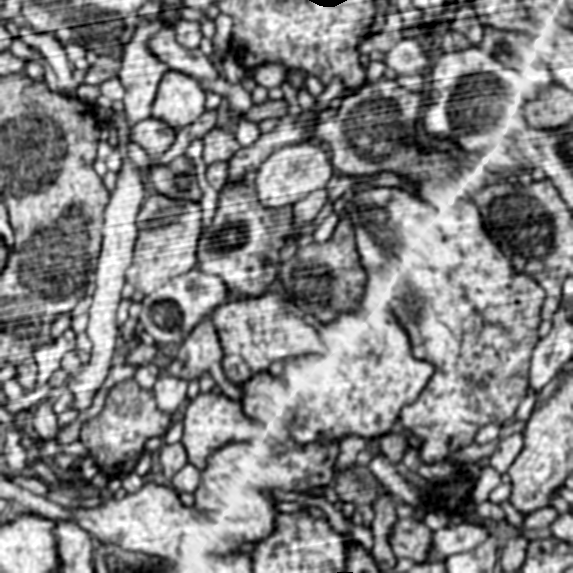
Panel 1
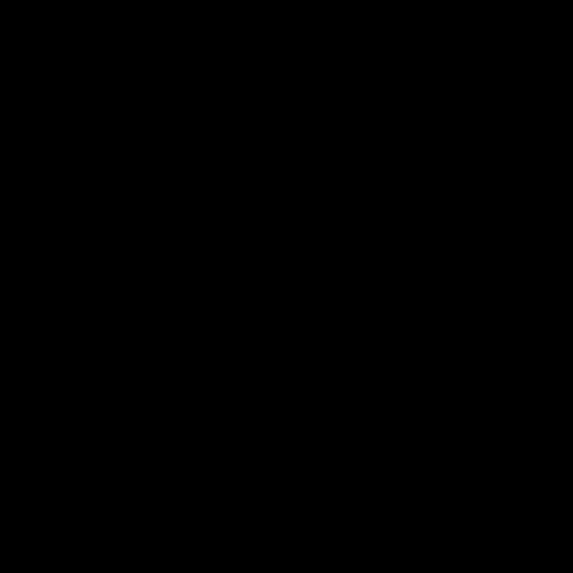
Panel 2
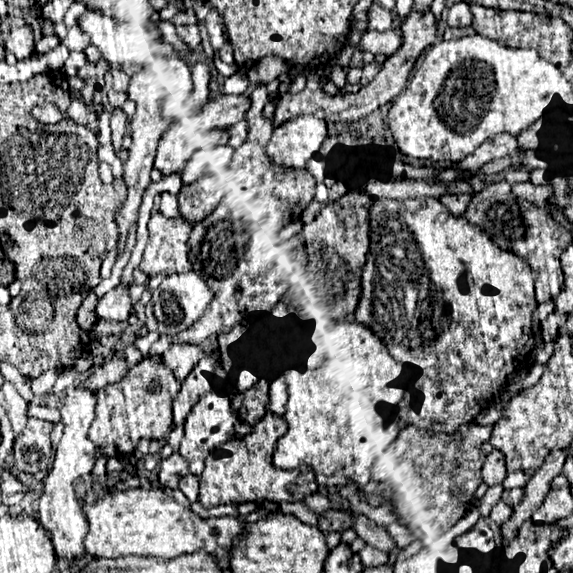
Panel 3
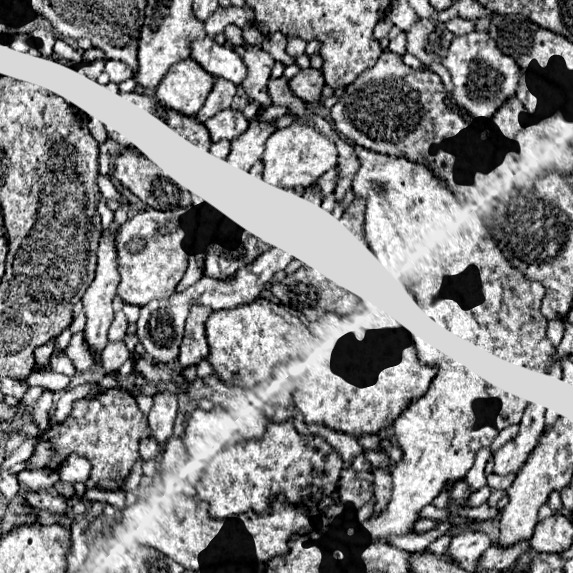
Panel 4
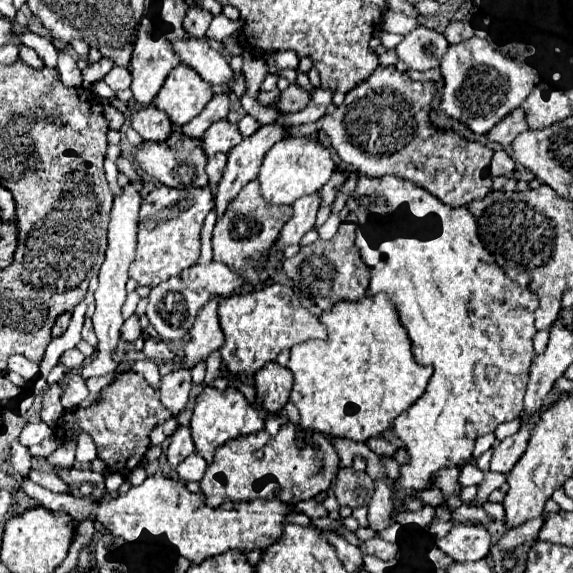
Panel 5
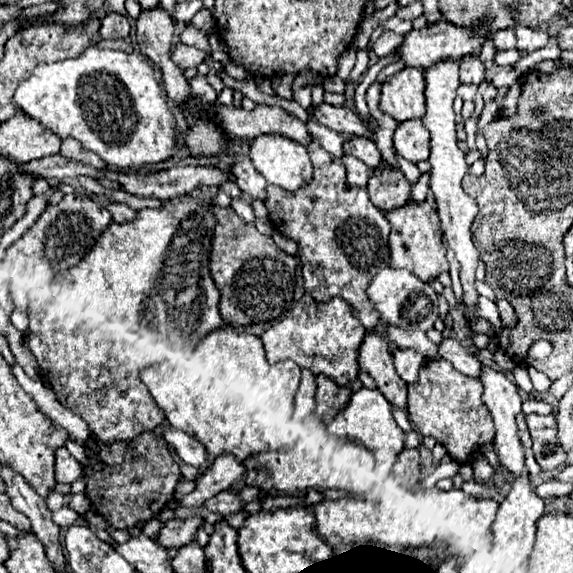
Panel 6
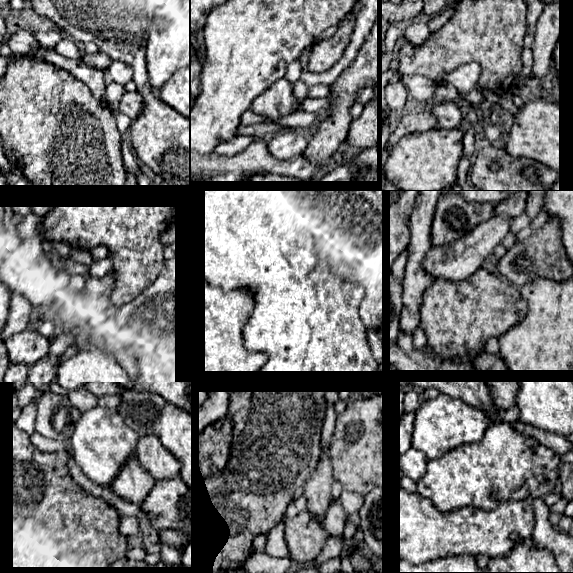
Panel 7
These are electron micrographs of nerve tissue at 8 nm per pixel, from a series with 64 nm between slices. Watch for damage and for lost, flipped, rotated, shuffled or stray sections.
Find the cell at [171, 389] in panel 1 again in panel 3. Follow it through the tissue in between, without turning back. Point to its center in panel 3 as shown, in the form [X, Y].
[181, 360]

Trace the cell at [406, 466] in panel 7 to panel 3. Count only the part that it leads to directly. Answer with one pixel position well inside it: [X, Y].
[191, 485]

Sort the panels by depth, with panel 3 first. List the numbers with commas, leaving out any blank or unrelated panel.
3, 6, 1, 5, 4, 7

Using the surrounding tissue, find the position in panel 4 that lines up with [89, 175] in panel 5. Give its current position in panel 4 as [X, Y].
[76, 195]

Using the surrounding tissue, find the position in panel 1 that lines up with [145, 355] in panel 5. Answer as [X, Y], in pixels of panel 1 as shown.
[140, 362]

